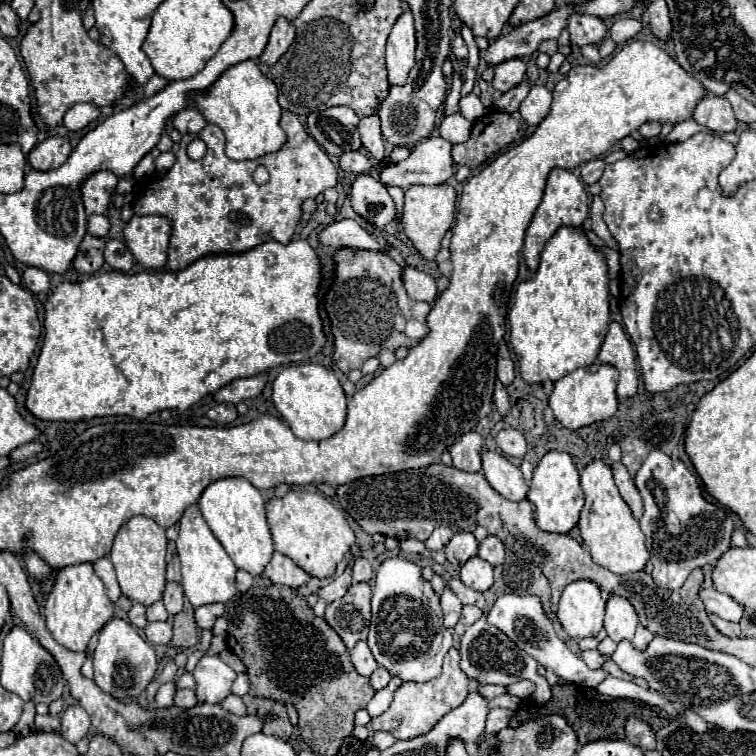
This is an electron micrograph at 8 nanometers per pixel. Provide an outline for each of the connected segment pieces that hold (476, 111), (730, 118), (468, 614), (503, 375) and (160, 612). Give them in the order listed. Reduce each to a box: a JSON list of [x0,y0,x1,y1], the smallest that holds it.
[[460,94,484,122],[694,96,736,134],[460,606,482,628],[498,342,514,386],[148,600,168,622]]

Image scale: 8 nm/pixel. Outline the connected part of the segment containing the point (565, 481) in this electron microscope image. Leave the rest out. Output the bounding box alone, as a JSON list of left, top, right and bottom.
[528,452,584,534]

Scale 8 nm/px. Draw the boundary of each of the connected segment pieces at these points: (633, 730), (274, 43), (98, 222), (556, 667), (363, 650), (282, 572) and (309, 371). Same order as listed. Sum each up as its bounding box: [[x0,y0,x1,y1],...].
[[626,718,656,750],[260,18,294,64],[88,214,110,238],[486,594,606,688],[350,640,378,676],[264,552,310,588],[272,364,346,440]]

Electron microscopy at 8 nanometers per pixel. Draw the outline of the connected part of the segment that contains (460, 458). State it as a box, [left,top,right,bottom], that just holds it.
[452,432,484,472]

